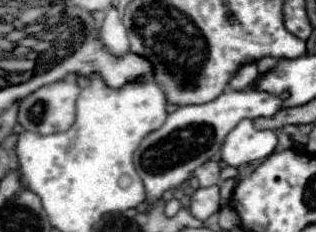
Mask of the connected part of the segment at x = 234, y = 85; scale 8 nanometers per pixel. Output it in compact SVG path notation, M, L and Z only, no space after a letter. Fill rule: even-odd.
M255 63L245 65L245 67L241 67L241 71L231 79L229 87L231 87L233 91L247 91L247 89L255 89L255 85L257 85L257 77L259 77L259 73L257 73Z

